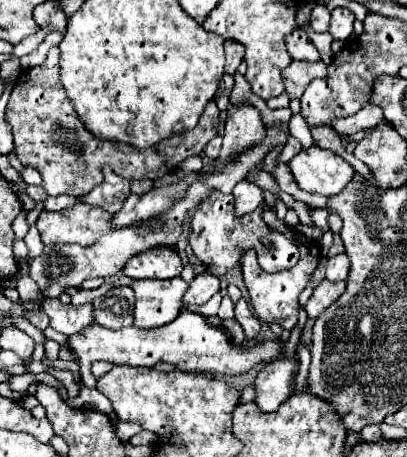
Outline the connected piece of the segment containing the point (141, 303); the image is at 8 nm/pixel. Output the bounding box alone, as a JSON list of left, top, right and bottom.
[133,280,187,328]

